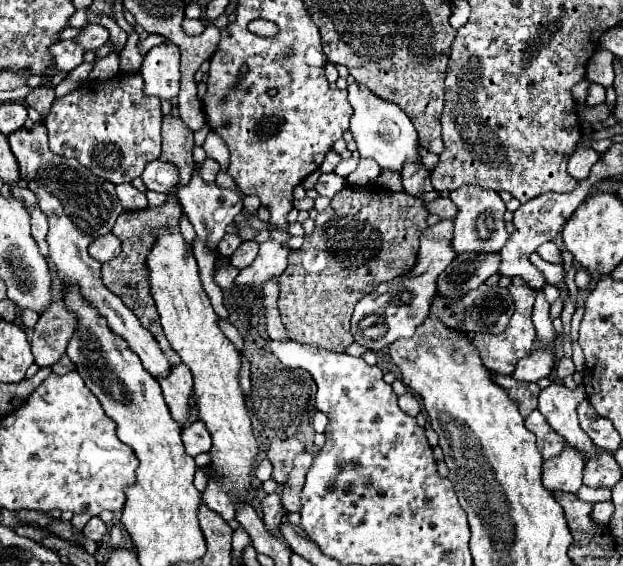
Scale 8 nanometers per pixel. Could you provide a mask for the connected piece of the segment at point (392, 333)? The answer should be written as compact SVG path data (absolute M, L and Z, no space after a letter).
M441 219L439 223L427 227L421 233L421 249L417 255L417 263L409 275L401 275L399 279L381 283L373 293L365 295L353 311L351 317L351 335L355 343L363 345L365 349L385 349L389 343L405 337L409 339L417 325L423 323L423 319L429 313L431 299L437 291L435 281L441 271L455 259L455 249L453 249L453 221Z

